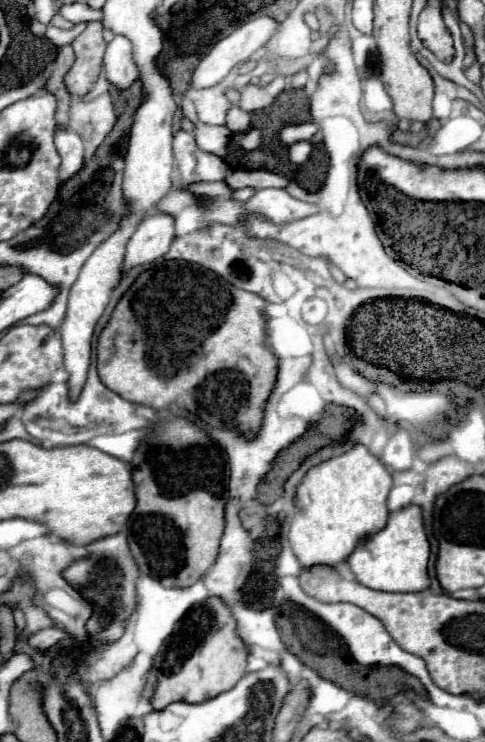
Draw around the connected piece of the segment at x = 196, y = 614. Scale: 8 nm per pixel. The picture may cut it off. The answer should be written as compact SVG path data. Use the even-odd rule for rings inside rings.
M209 597L189 609L185 617L175 623L177 627L155 661L155 667L161 673L153 703L155 709L165 709L165 705L173 701L205 701L217 693L233 689L233 685L247 673L249 649L237 631L231 607L223 599Z

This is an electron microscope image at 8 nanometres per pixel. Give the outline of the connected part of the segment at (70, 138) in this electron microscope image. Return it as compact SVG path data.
M59 129L55 133L55 147L61 155L59 179L69 181L79 171L83 171L83 141L69 129Z

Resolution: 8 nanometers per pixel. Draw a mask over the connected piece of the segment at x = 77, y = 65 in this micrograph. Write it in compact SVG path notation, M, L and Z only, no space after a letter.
M99 21L87 23L85 31L71 43L77 59L69 73L65 75L65 85L71 95L83 97L85 93L91 91L95 85L101 63L103 63L103 53L105 53L105 41L103 41L103 25Z

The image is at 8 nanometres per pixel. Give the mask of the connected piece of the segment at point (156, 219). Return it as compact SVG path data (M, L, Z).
M169 215L145 217L127 243L123 273L129 273L139 265L151 265L159 261L169 251L173 239L175 239L175 225Z

